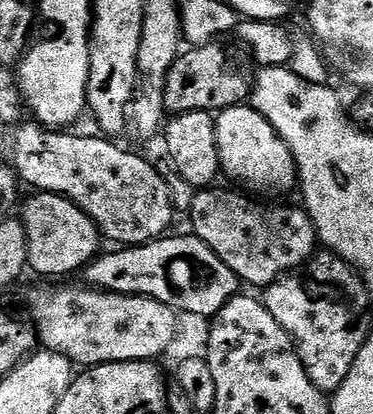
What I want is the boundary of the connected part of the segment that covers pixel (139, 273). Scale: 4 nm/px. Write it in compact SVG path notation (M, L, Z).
M163 236L155 238L153 242L145 242L143 246L127 246L125 248L114 248L111 254L99 253L89 266L85 267L85 281L91 287L99 290L109 290L111 294L139 294L145 298L156 300L160 304L169 306L175 312L199 313L208 319L214 317L228 304L228 300L237 298L240 293L240 279L208 244L204 244L196 237L170 238Z

